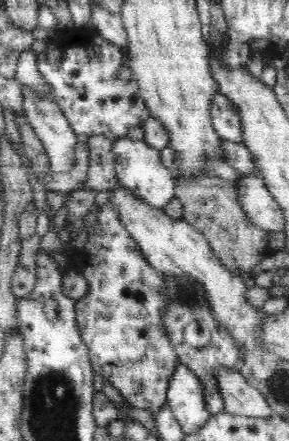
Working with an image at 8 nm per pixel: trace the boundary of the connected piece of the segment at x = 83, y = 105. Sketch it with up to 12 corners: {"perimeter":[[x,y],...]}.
{"perimeter":[[59,32],[37,68],[75,133],[150,117],[123,48]]}

